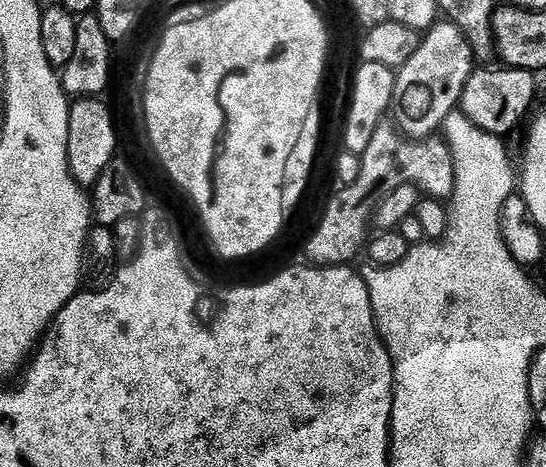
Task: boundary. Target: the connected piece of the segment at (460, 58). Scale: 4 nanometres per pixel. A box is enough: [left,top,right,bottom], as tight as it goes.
[394,20,474,140]

